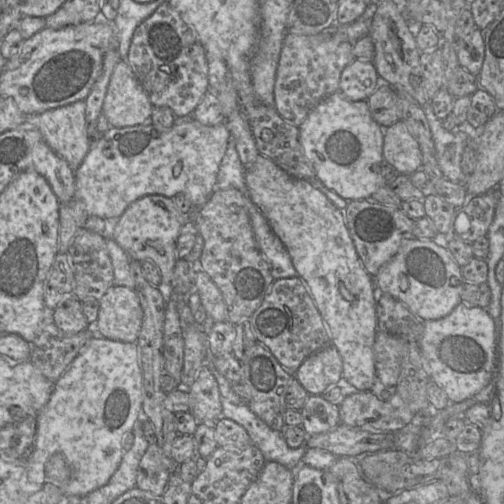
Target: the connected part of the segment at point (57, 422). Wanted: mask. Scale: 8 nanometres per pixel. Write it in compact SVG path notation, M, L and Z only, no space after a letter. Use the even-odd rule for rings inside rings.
M93 334L93 336L90 338L88 343L82 349L82 351L78 354L78 356L73 360L68 369L55 382L49 401L37 416L37 431L35 441L30 453L27 455L27 479L29 480L29 482L40 486L42 486L46 482L49 482L59 487L64 495L71 496L85 496L90 492L106 485L112 475L117 470L122 460L122 456L124 453L124 450L122 448L123 435L126 432L131 432L136 421L140 419L140 417L142 417L142 402L143 378L139 365L139 353L137 343L126 343L115 340L109 340L99 336L98 334ZM56 453L61 453L65 459L66 464L71 468L72 473L70 478L67 480L58 481L55 479L50 479L46 475L46 464L48 460Z

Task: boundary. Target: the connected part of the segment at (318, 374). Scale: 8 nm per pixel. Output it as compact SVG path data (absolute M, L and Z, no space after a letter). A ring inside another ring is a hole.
M329 344L306 358L295 378L309 395L322 396L327 389L343 383L343 362L338 350Z

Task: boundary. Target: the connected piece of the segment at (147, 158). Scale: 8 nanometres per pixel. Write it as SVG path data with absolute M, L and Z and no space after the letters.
M193 117L188 119L177 118L177 122L171 129L156 129L150 122L124 128L110 127L102 134L99 141L90 147L82 164L75 171L74 196L70 201L59 204L58 253L68 253L73 238L81 229L84 229L84 224L90 216L102 218L105 224L115 224L116 220L124 213L130 204L146 195L162 195L168 198L173 198L175 195L180 193L184 194L191 201L193 208L201 208L209 200L211 194L217 187L219 167L230 140L231 134L224 124L205 126L193 119Z

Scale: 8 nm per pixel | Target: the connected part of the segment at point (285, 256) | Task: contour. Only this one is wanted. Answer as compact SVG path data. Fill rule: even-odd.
M250 200L249 216L259 249L268 262L274 280L298 277L291 257L284 244L273 232L269 222Z

